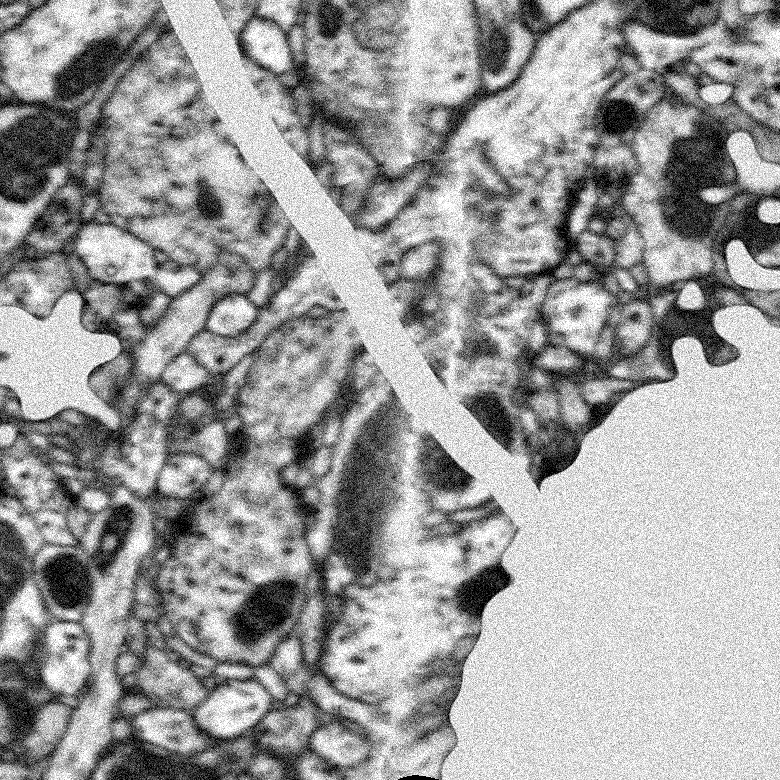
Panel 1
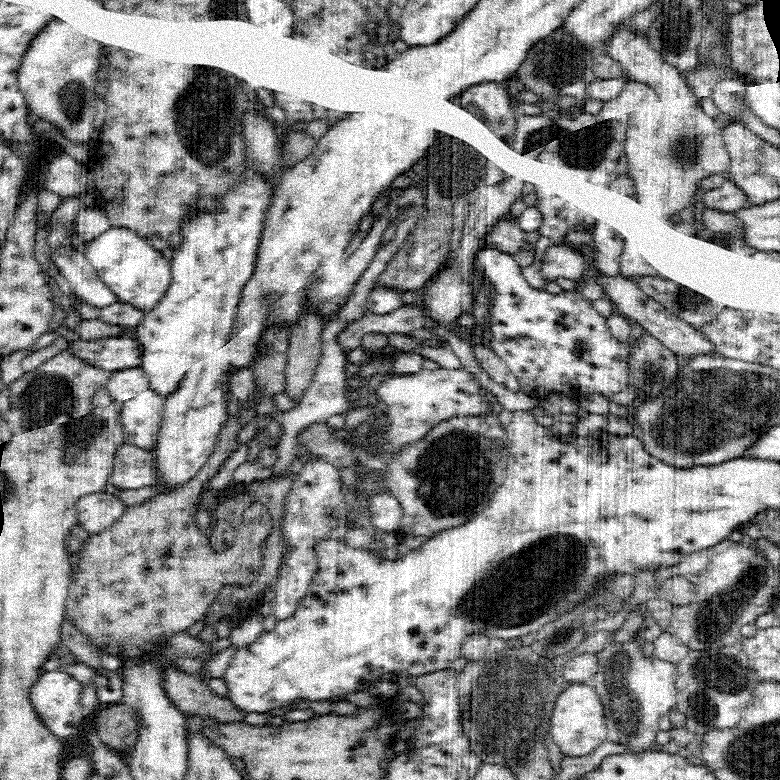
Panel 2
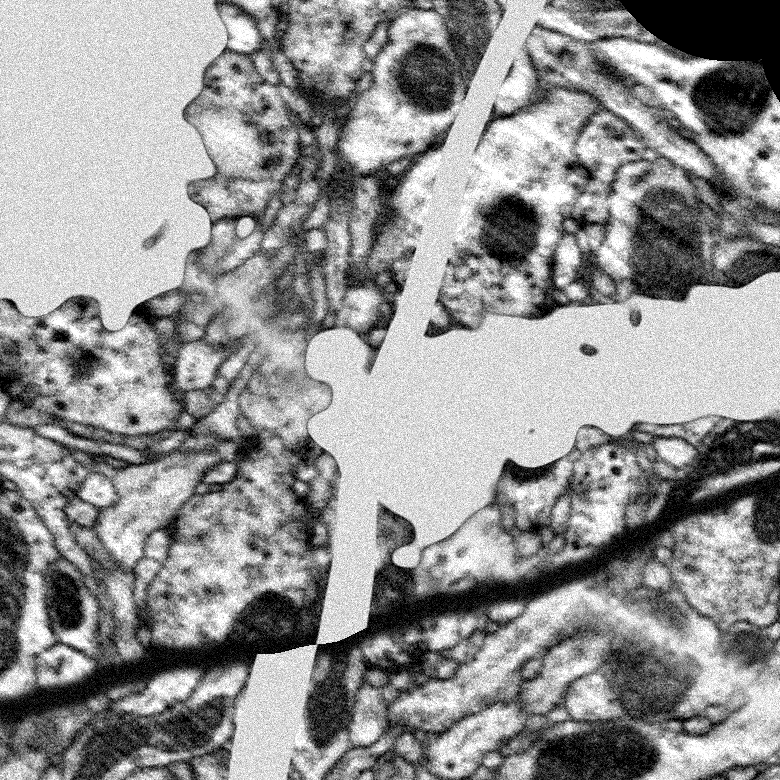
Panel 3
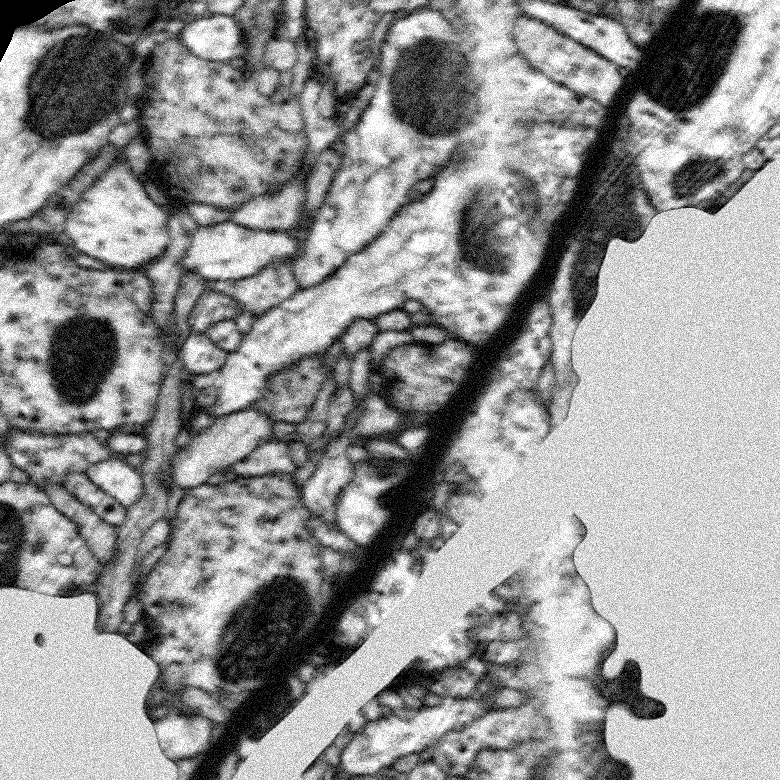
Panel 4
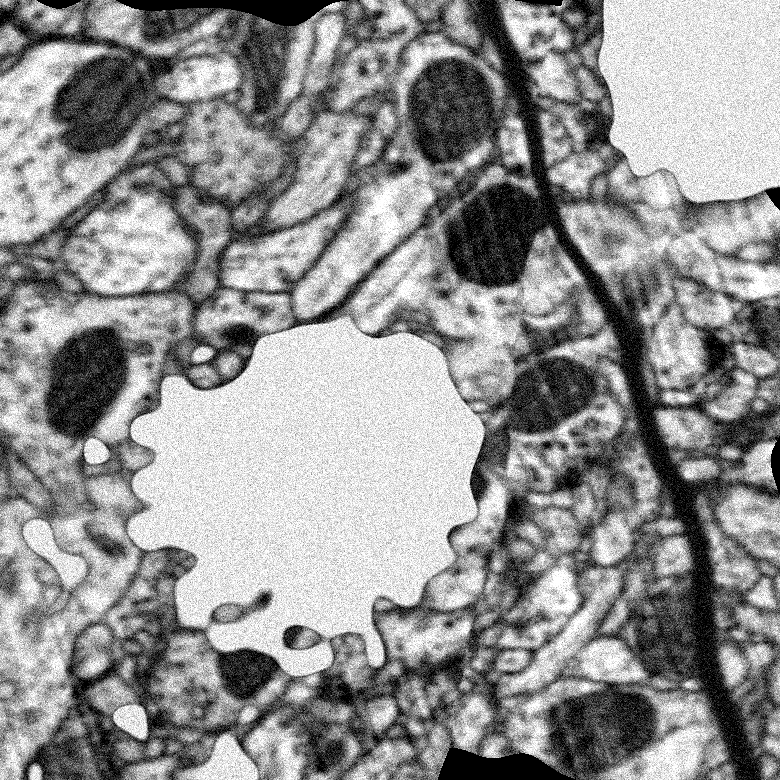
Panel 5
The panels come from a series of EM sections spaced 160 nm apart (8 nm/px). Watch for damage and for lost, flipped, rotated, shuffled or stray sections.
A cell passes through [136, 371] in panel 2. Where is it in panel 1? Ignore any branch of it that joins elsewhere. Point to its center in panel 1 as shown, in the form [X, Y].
[183, 373]

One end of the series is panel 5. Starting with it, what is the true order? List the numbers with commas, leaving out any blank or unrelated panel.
5, 4, 3, 1, 2

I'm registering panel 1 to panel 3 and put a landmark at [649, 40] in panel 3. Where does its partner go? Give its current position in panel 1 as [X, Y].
[629, 11]

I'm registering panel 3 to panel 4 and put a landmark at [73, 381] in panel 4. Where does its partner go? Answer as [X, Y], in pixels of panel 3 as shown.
[75, 389]

